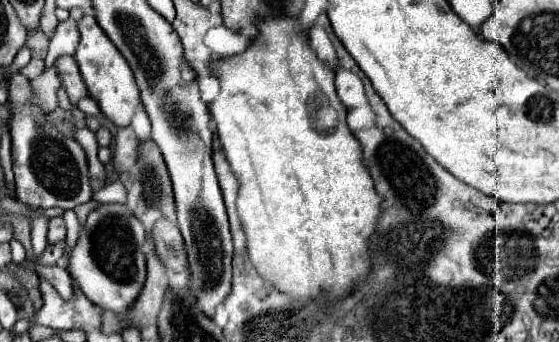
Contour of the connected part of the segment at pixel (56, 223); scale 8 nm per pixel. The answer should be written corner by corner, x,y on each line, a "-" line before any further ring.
52,218
50,220
50,230
47,232
49,244
56,244
66,238
66,224
62,218

